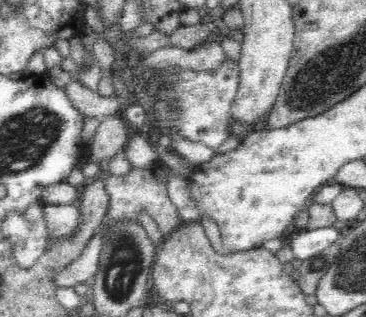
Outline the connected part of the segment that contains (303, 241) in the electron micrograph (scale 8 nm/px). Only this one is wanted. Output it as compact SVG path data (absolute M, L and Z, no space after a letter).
M335 227L313 231L294 230L293 234L286 239L286 243L292 250L293 258L307 263L311 257L319 256L327 246L341 240L343 233L343 230L337 230Z

